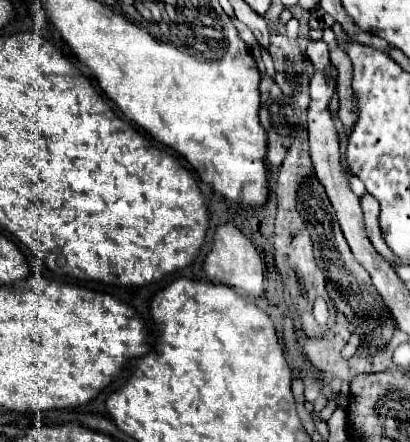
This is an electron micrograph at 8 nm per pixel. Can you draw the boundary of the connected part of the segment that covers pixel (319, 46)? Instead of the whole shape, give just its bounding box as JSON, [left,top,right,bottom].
[307,41,331,71]

